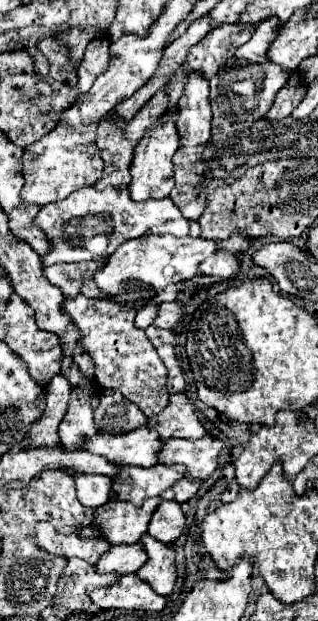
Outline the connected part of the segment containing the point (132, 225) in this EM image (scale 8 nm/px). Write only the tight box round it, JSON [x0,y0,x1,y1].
[36,188,190,266]

